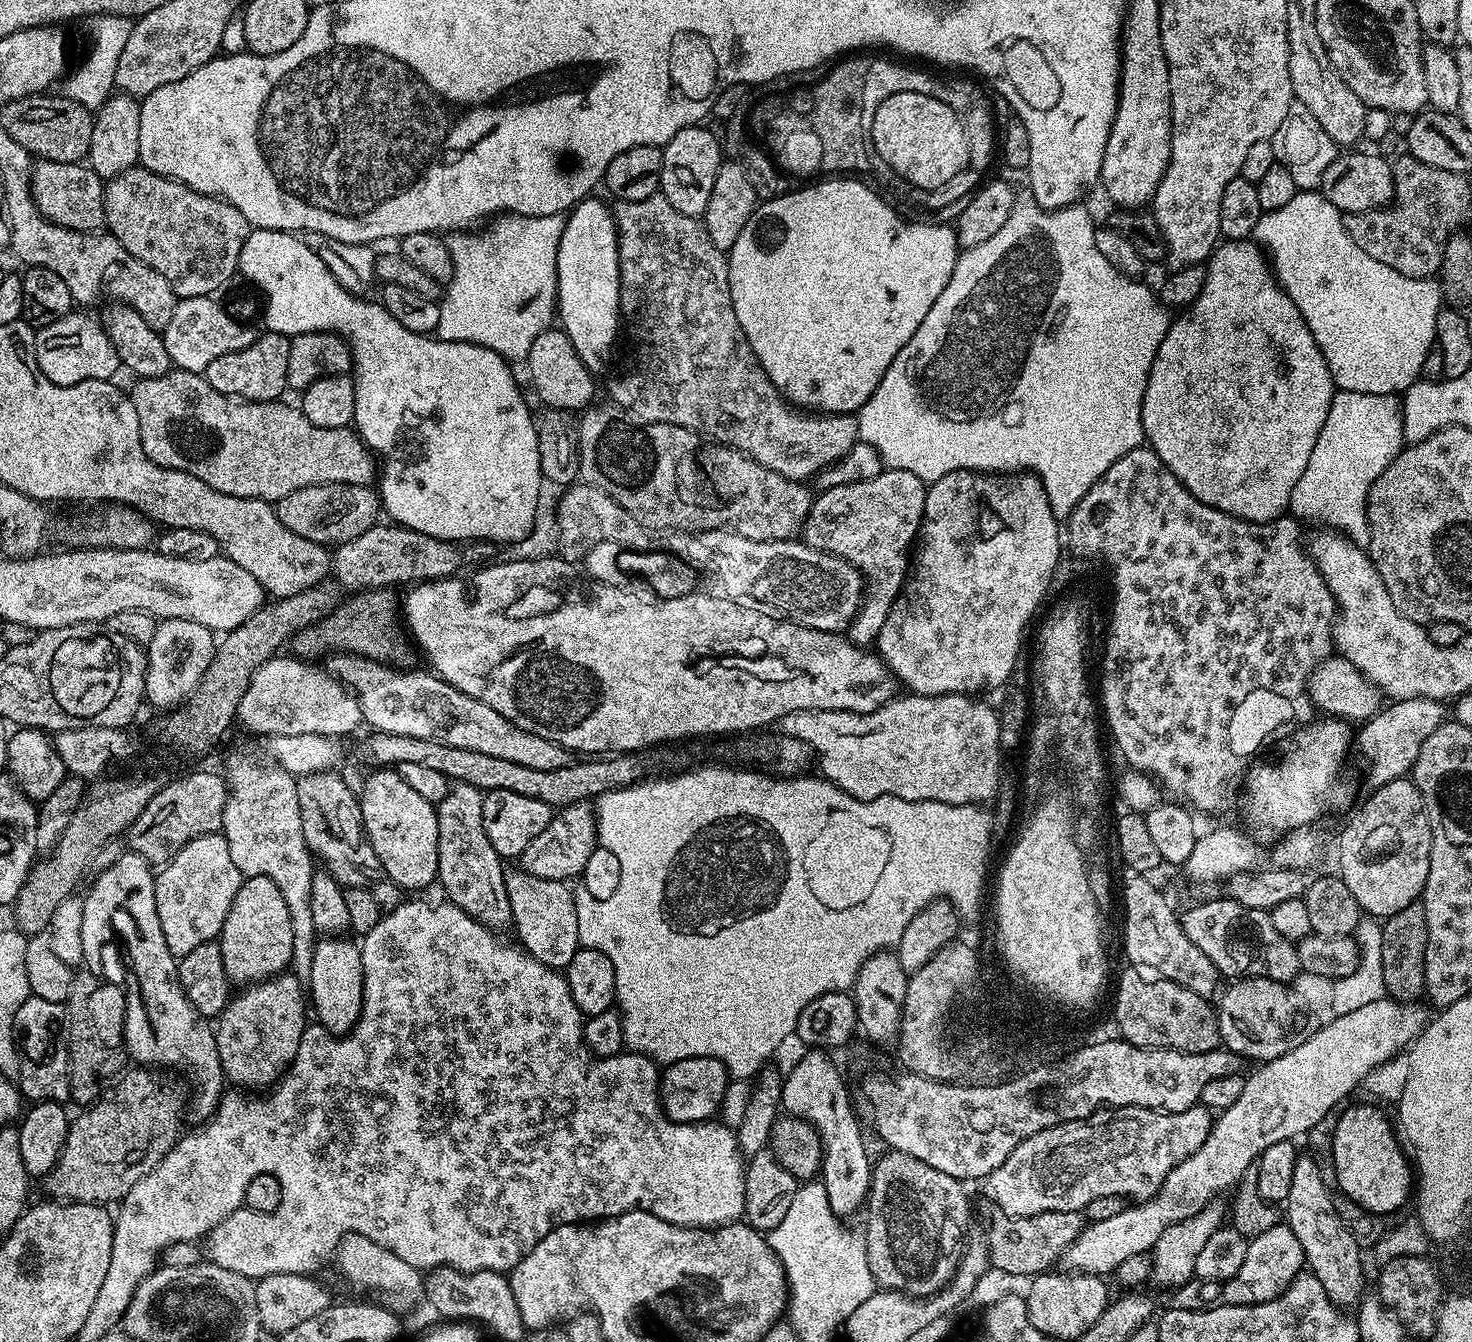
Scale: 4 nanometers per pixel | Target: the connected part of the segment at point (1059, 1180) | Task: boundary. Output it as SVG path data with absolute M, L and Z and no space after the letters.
M1197 1106L1181 1112L1162 1112L1155 1108L1101 1107L1085 1120L1065 1120L1051 1124L1046 1130L1026 1138L986 1177L992 1191L991 1203L1011 1216L1033 1216L1043 1212L1080 1212L1093 1198L1122 1196L1132 1202L1150 1200L1162 1186L1166 1174L1186 1158L1190 1158L1206 1142L1214 1116L1209 1109Z

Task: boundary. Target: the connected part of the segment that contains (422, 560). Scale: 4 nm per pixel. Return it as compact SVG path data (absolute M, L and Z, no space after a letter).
M377 522L357 538L335 547L332 554L332 576L344 586L348 594L396 586L392 584L415 586L421 582L455 577L459 573L456 571L467 560L491 561L492 551L493 545L488 542L463 544L455 540L439 540L418 530L401 528L392 522Z

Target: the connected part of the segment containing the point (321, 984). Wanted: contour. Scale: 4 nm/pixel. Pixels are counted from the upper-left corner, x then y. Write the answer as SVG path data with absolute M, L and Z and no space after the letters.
M320 938L316 941L316 949L312 955L310 978L306 981L310 993L310 1008L316 1011L315 1019L330 1034L347 1036L358 1022L362 1002L364 1001L364 971L360 957L360 944L348 938Z

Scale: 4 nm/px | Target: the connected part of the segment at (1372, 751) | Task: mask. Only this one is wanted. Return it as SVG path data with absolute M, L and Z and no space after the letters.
M1410 698L1409 700L1398 700L1381 707L1376 715L1363 721L1361 732L1358 732L1358 744L1360 740L1360 752L1364 755L1364 760L1368 763L1368 788L1375 790L1381 788L1386 782L1399 780L1407 777L1412 771L1414 762L1418 758L1418 750L1422 750L1422 742L1443 724L1446 719L1444 713L1445 705L1438 700L1430 698Z

